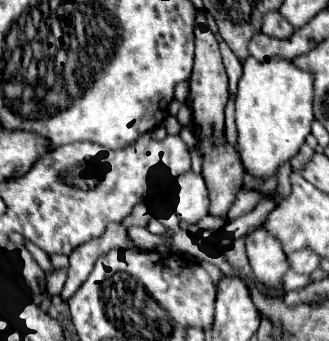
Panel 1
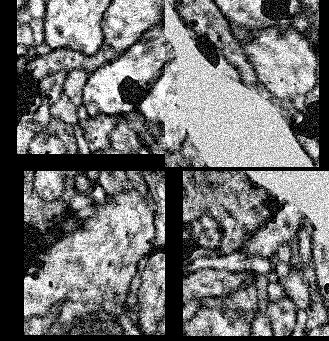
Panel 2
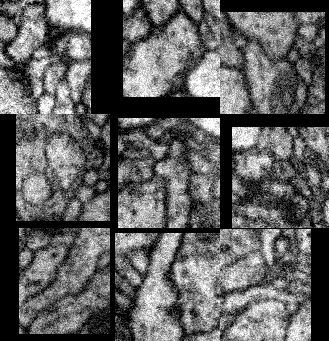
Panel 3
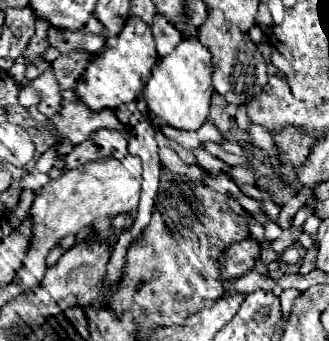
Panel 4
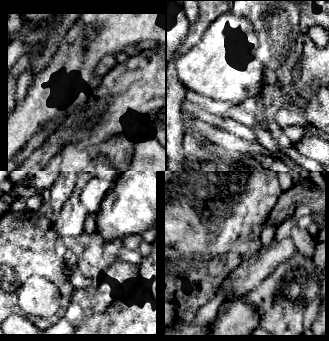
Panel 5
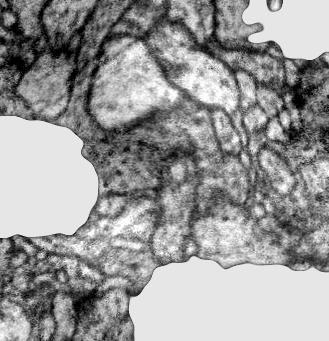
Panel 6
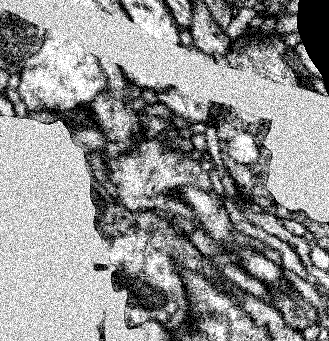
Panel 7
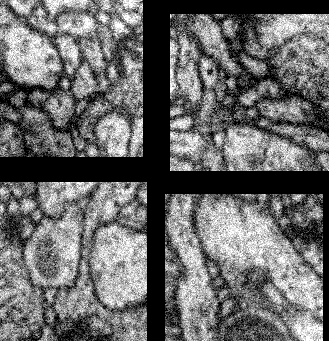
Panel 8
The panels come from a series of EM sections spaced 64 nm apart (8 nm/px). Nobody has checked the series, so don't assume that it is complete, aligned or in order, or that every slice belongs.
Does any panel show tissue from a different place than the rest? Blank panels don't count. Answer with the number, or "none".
1

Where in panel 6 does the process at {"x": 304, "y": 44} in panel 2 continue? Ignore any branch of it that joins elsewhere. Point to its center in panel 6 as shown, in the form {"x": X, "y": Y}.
{"x": 45, "y": 83}

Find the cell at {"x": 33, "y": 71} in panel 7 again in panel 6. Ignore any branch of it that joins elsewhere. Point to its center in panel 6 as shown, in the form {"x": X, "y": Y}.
{"x": 124, "y": 87}

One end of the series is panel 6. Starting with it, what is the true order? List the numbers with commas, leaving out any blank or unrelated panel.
6, 2, 8, 3, 4, 5, 7

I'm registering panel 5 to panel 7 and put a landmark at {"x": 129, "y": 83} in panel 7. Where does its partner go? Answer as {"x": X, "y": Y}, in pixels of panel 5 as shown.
{"x": 147, "y": 229}

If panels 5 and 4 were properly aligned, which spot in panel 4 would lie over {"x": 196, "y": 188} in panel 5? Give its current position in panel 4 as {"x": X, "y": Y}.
{"x": 166, "y": 205}

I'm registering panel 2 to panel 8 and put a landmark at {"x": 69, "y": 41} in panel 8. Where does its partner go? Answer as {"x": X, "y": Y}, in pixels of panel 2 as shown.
{"x": 78, "y": 69}

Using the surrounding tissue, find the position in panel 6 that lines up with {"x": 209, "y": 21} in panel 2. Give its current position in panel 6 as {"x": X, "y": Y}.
{"x": 104, "y": 12}

